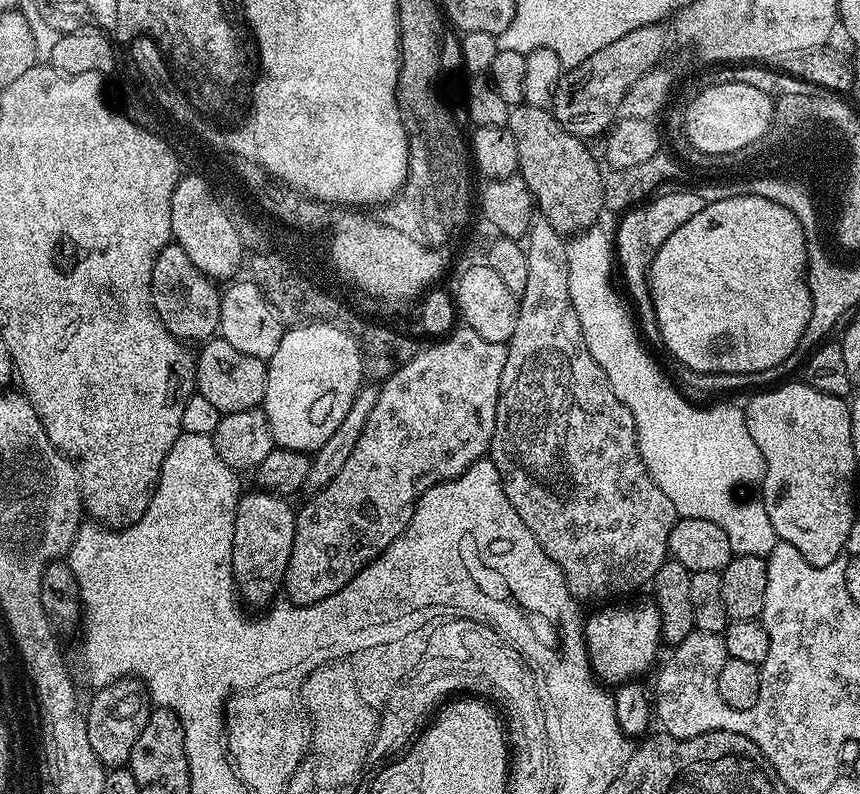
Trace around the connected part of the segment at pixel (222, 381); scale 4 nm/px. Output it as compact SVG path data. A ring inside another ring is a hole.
M213 338L203 345L204 348L195 357L196 387L195 391L208 399L214 405L214 410L221 414L226 412L241 412L263 405L266 394L266 378L268 365L258 358L250 358L250 354L241 354L230 346L230 342Z

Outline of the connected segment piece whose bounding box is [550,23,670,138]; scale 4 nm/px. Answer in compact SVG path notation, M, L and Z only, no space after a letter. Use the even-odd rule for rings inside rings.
M663 23L647 24L630 34L622 34L618 42L602 46L598 54L590 54L581 64L571 65L556 83L556 93L550 105L550 111L565 130L581 138L588 136L603 137L613 127L617 119L616 111L626 98L626 90L642 78L650 69L657 67L668 48L670 32Z

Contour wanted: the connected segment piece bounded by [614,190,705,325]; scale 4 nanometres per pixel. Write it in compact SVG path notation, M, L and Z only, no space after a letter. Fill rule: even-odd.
M699 191L692 192L668 192L665 196L657 195L647 202L623 213L620 229L614 232L614 252L618 257L618 268L624 271L624 276L628 279L628 288L636 292L632 296L631 303L634 305L634 316L641 325L653 323L652 314L652 291L648 288L648 267L652 265L654 254L682 226L682 222L690 222L698 210L705 206L703 198L700 197ZM657 199L657 200L656 200ZM636 303L636 308L635 304ZM644 323L644 324L643 324Z

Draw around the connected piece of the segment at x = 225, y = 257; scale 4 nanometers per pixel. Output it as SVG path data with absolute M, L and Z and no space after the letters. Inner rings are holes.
M181 175L174 186L170 202L172 240L180 244L182 250L186 250L186 254L190 254L190 262L194 262L194 266L198 266L202 274L217 282L231 281L239 273L236 271L240 268L240 259L244 260L246 256L238 230L235 229L230 213L223 209L209 182L201 175L189 175Z

